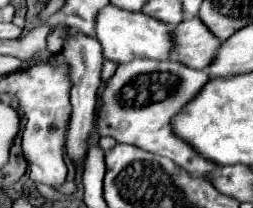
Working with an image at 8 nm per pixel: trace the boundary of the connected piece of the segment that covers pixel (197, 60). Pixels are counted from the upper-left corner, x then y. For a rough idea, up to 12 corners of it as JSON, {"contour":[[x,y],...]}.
{"contour":[[198,16],[174,28],[170,58],[206,70],[222,46]]}

